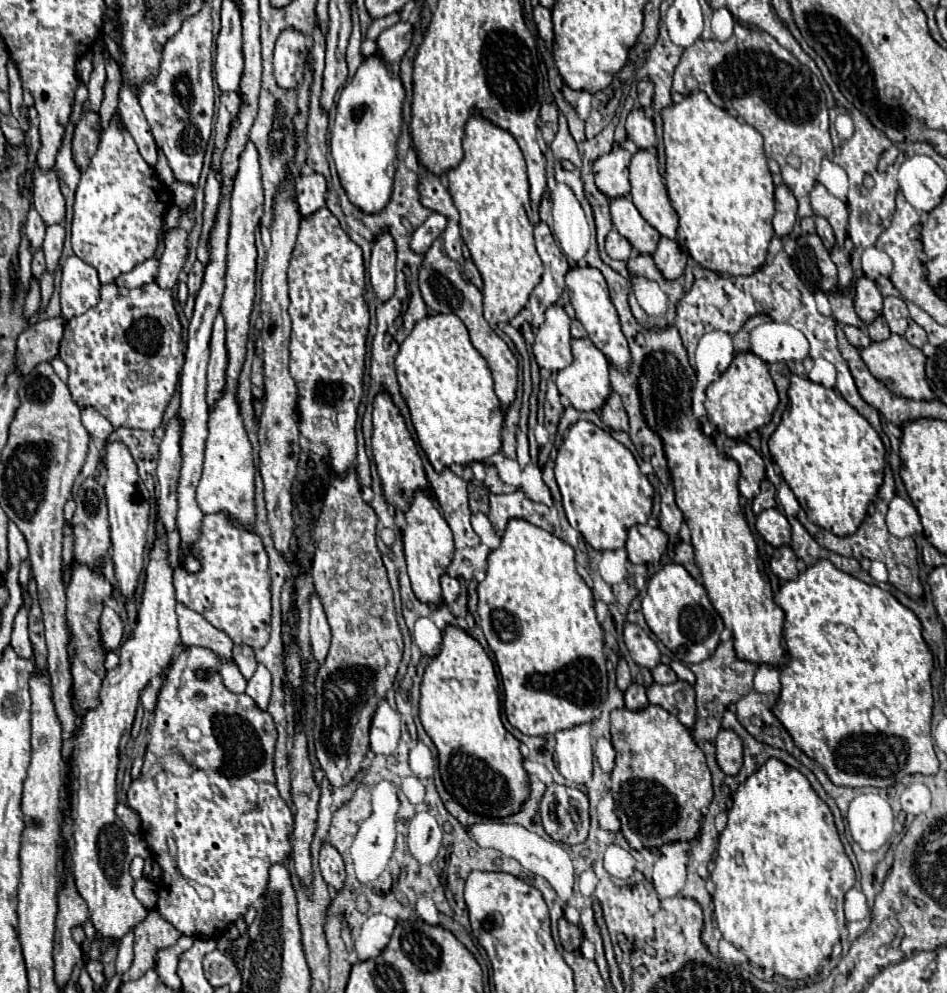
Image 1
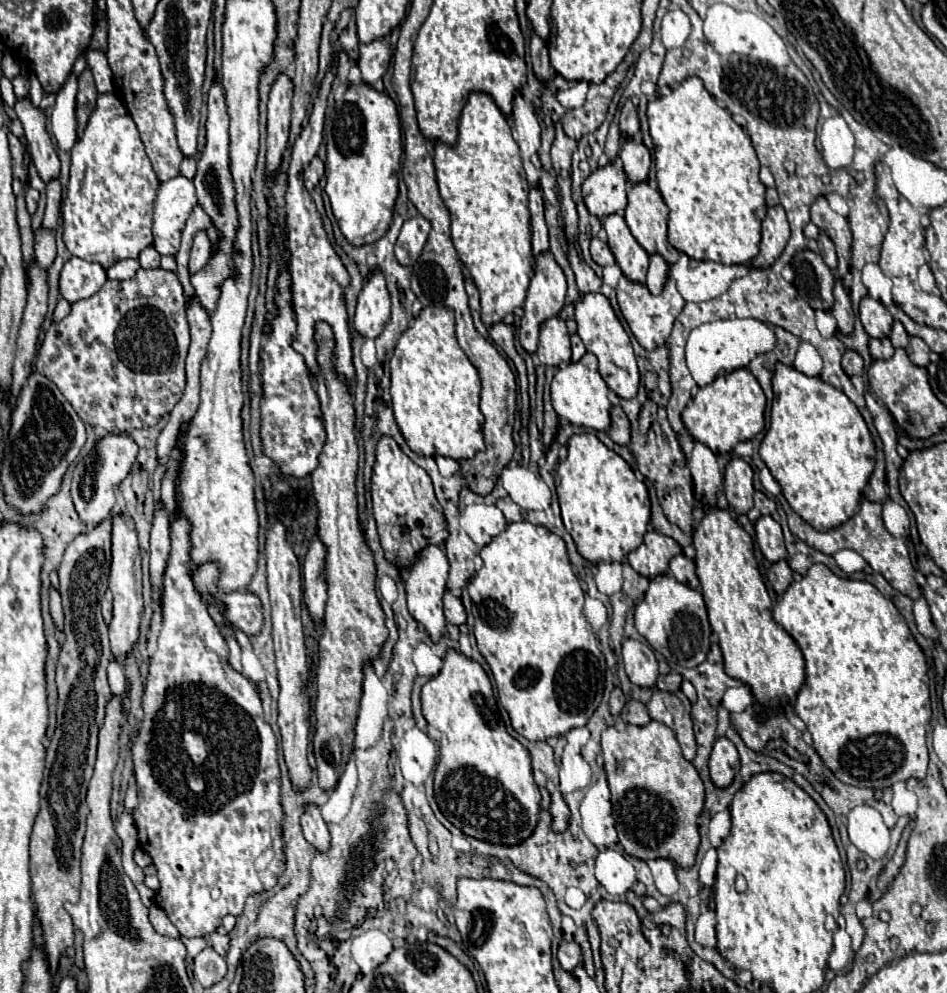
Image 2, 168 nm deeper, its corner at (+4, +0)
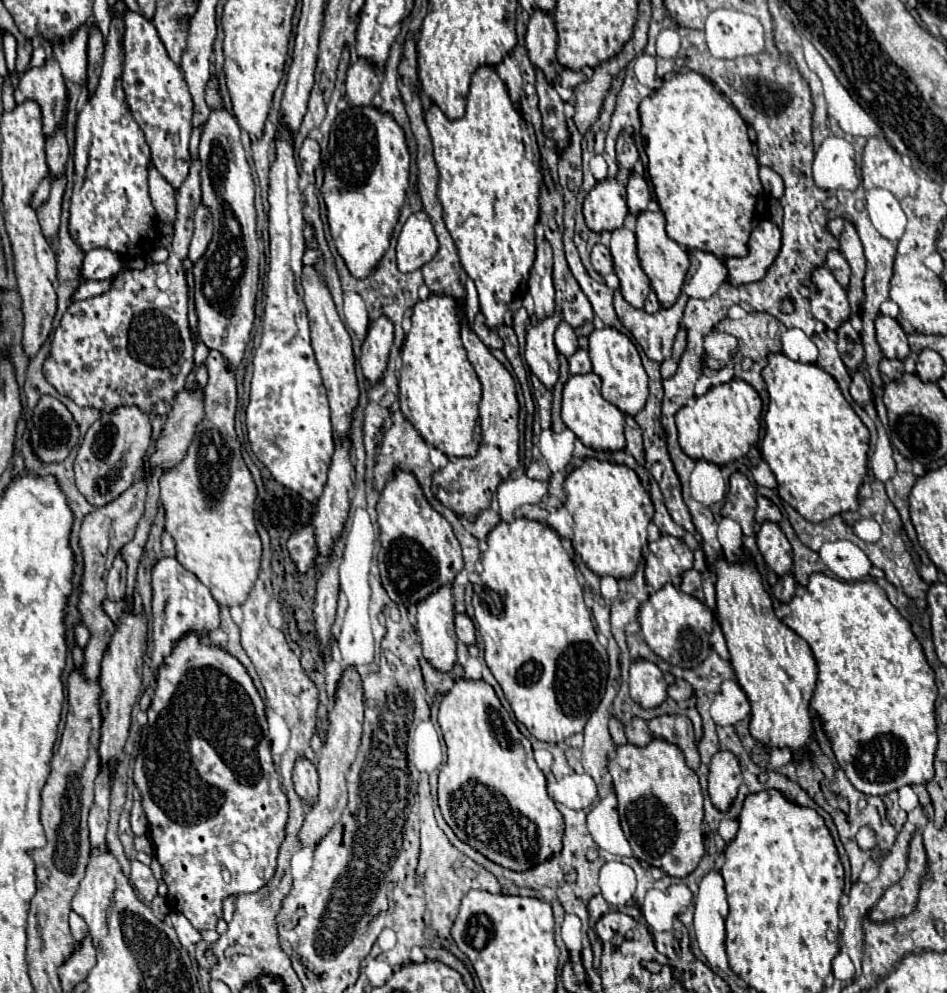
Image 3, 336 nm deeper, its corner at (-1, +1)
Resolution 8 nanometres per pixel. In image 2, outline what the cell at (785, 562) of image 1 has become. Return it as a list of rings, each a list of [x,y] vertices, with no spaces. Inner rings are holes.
[[[781,560],[771,566],[771,570],[767,572],[767,580],[777,594],[783,594],[789,588],[789,584],[793,582],[793,572],[791,572],[789,564],[785,560]]]

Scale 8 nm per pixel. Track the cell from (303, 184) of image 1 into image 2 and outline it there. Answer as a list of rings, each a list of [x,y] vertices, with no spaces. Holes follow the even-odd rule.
[[[315,156],[313,162],[309,162],[309,166],[305,168],[305,186],[307,186],[307,190],[313,190],[317,186],[317,182],[323,176],[323,172],[325,172],[323,170],[323,162],[321,162],[319,156]]]

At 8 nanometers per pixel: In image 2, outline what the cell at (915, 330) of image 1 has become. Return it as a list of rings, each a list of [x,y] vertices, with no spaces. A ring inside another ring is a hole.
[[[911,338],[907,346],[907,356],[915,366],[927,366],[929,364],[929,346],[921,338]]]

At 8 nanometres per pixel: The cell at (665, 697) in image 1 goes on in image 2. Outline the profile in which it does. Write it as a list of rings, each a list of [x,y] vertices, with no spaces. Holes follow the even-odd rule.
[[[655,690],[651,702],[647,704],[647,710],[651,720],[663,722],[675,732],[677,742],[683,748],[685,760],[693,762],[695,736],[693,736],[693,720],[691,720],[691,702],[687,700],[687,696],[683,692],[669,694],[669,692]]]

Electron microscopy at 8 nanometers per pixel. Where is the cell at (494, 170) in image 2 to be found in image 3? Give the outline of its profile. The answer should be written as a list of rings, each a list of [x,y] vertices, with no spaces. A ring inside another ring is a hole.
[[[480,67],[474,77],[472,77],[472,83],[470,83],[470,93],[466,97],[466,115],[462,119],[456,119],[456,121],[450,121],[446,119],[446,115],[436,107],[428,107],[426,115],[426,125],[428,125],[428,131],[430,131],[430,137],[432,137],[432,145],[434,145],[434,159],[436,159],[436,167],[440,171],[440,181],[438,181],[438,199],[444,207],[444,223],[446,223],[446,229],[450,231],[456,247],[458,247],[458,255],[460,255],[460,263],[464,267],[464,271],[468,273],[470,279],[474,279],[476,283],[476,289],[478,289],[478,297],[480,297],[480,311],[484,313],[486,317],[486,325],[490,329],[496,329],[498,325],[504,323],[504,315],[508,311],[514,311],[520,303],[520,299],[528,293],[528,277],[530,277],[530,269],[536,261],[536,247],[534,247],[534,227],[536,227],[536,221],[538,221],[538,211],[540,211],[540,205],[538,205],[538,191],[540,191],[540,181],[542,181],[542,173],[540,173],[540,167],[538,167],[538,157],[536,157],[536,149],[534,149],[534,143],[532,143],[532,127],[524,121],[524,117],[520,115],[520,111],[516,111],[516,107],[512,105],[510,97],[508,97],[508,91],[502,83],[502,79],[498,77],[496,69],[494,67]]]

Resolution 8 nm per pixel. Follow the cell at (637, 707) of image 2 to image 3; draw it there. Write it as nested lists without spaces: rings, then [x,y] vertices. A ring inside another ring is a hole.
[[[634,717],[634,719],[626,725],[626,737],[628,737],[630,743],[634,743],[634,745],[638,745],[638,747],[648,745],[650,739],[652,739],[652,733],[650,733],[650,729],[648,729],[648,721]]]

